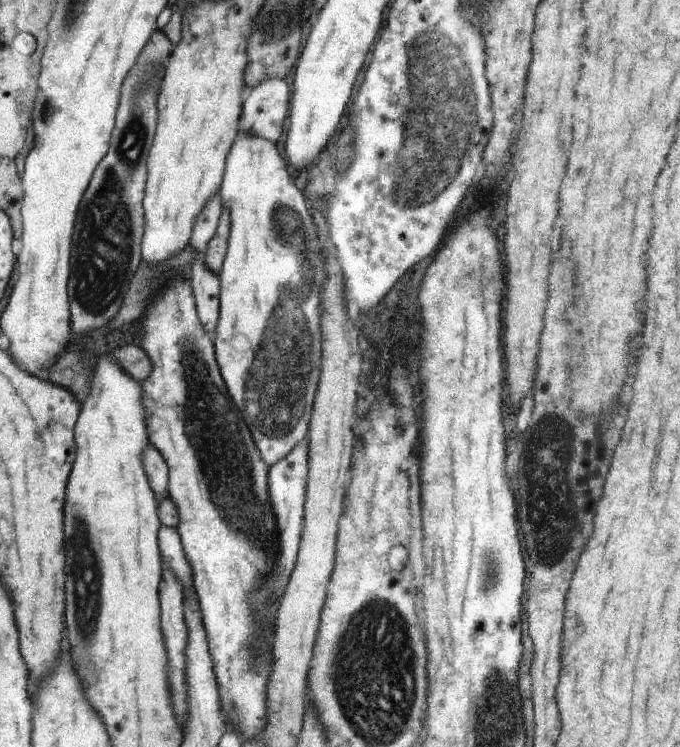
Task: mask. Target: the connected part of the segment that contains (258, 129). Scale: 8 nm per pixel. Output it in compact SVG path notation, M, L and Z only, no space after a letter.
M268 78L260 86L255 86L247 91L242 103L239 130L246 134L254 134L258 138L264 138L270 142L277 143L282 136L284 118L288 116L288 100L290 100L289 84L281 78Z

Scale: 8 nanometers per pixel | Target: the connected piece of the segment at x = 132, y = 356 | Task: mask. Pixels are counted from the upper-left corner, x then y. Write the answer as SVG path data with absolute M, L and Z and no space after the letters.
M126 342L126 344L119 344L112 348L111 353L114 356L114 362L118 362L120 368L136 382L142 382L144 378L148 378L152 374L152 362L140 346Z

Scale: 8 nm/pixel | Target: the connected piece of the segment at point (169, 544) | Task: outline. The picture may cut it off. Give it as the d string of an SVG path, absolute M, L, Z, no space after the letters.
M161 526L157 537L164 564L174 572L174 576L180 580L183 588L190 588L190 584L193 584L192 568L186 560L178 530L174 527Z

